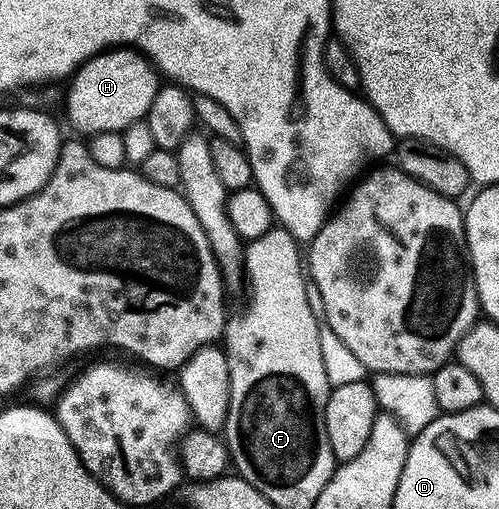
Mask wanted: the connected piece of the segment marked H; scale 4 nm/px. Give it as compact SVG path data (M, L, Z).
M119 46L86 61L77 72L73 73L69 84L70 90L64 94L66 116L76 131L86 132L87 137L92 137L101 132L122 132L128 126L145 121L152 106L152 98L156 98L160 87L160 73L141 52L130 46Z

